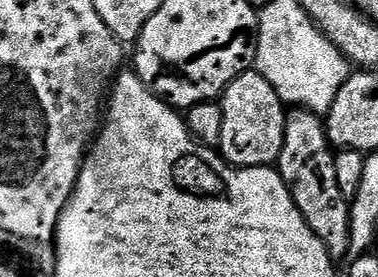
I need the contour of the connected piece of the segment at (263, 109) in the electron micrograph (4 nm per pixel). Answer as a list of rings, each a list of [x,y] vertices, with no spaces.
[[[256,70],[240,72],[225,86],[219,96],[222,113],[222,133],[219,154],[226,163],[235,167],[259,167],[265,159],[265,122],[269,119],[269,106],[278,102],[273,86]]]

